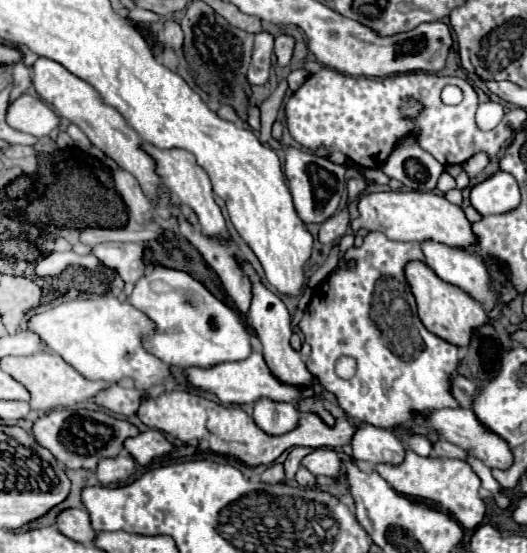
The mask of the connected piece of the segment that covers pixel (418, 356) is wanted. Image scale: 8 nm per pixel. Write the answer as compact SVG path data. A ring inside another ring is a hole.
M368 233L362 247L348 249L346 259L354 261L354 267L350 271L334 271L316 289L302 317L302 333L306 343L312 347L306 363L308 371L318 375L322 387L336 395L338 405L350 417L388 431L412 425L414 413L430 415L434 409L460 407L452 397L452 377L458 367L458 353L454 353L454 345L444 345L444 339L422 339L422 333L412 333L412 309L416 311L416 301L406 283L404 265L412 259L424 261L420 243L390 241L382 233ZM342 355L354 357L358 363L356 375L348 381L340 379L334 371L334 363Z

